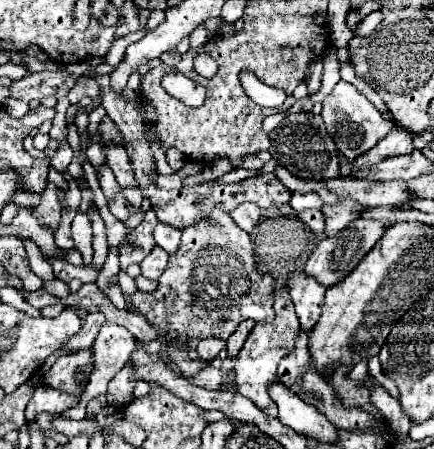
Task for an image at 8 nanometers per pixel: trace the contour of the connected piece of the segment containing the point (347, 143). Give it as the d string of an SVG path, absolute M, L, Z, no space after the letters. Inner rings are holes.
M340 80L334 86L334 90L330 92L328 98L324 98L324 102L322 102L322 118L324 118L328 134L336 142L338 150L350 162L354 162L356 156L368 152L378 140L382 140L394 128L394 122L386 120L378 110L374 110L374 104L366 96L362 96L352 84L348 84L344 80Z

